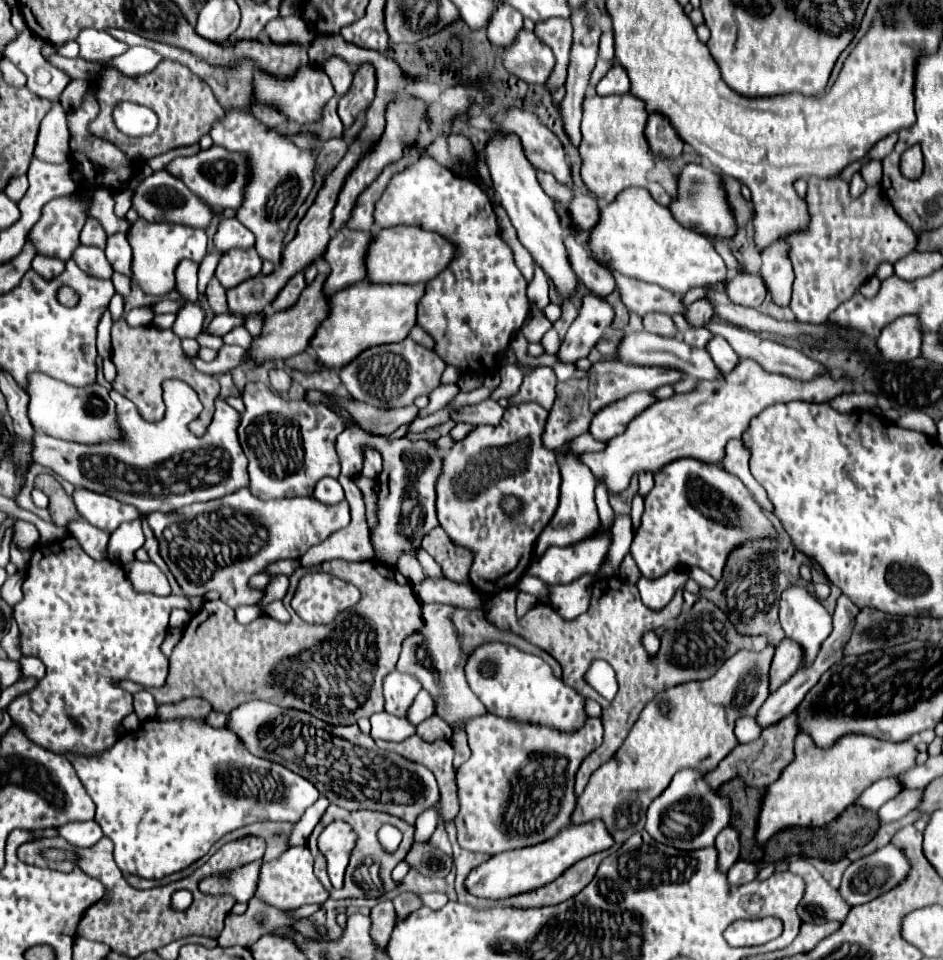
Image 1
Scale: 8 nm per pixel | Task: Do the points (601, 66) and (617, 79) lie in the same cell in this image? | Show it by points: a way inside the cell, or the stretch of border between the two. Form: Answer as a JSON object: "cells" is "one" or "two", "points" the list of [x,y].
{"cells":"two","points":[[594,92],[595,86],[599,83],[599,80],[612,68],[613,62]]}

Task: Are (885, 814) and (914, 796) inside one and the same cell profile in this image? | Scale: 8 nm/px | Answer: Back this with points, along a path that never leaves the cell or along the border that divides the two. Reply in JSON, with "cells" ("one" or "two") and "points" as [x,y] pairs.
{"cells":"one","points":[[900,810]]}

